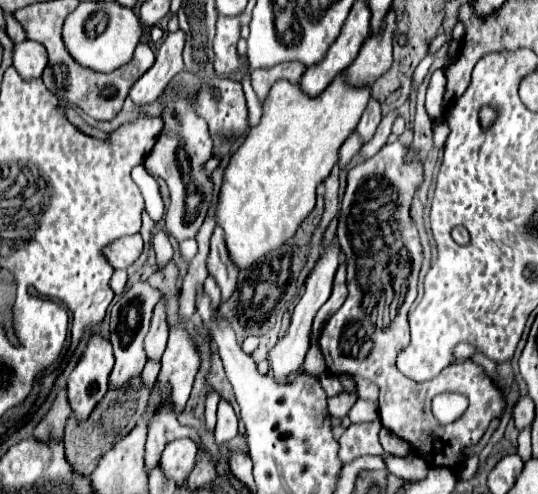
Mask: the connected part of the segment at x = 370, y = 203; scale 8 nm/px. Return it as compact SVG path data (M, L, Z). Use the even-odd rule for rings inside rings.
M400 142L386 144L374 158L364 160L356 168L348 172L348 186L346 194L340 206L340 216L338 216L338 244L342 252L346 254L348 262L348 298L342 304L342 308L326 322L318 346L322 350L322 356L326 360L326 368L330 374L356 374L364 376L370 382L378 384L380 388L380 422L384 428L388 428L394 436L402 438L408 442L416 456L420 456L428 466L442 466L454 470L462 462L464 448L474 446L480 442L484 432L488 430L490 422L494 418L502 418L506 410L506 400L502 398L500 388L484 374L482 366L474 364L472 360L460 360L444 368L436 380L416 384L402 376L396 368L396 356L400 350L404 350L410 342L408 338L408 310L412 302L416 300L418 294L418 272L422 268L422 246L418 238L418 230L414 220L410 218L410 204L414 198L414 192L422 184L422 162L416 152L408 152L408 148ZM438 392L462 392L468 400L470 406L455 422L442 426L434 420L430 412L430 402ZM444 452L446 462L434 462L434 454Z

